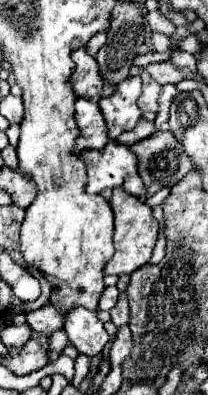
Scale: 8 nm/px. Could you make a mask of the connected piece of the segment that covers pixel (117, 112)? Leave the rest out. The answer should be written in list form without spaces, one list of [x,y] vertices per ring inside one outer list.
[[[128,76],[118,82],[118,88],[114,90],[112,96],[102,98],[100,110],[108,122],[108,136],[118,138],[122,132],[132,130],[140,116],[142,110],[138,108],[138,96],[142,94],[142,80],[140,76]]]

